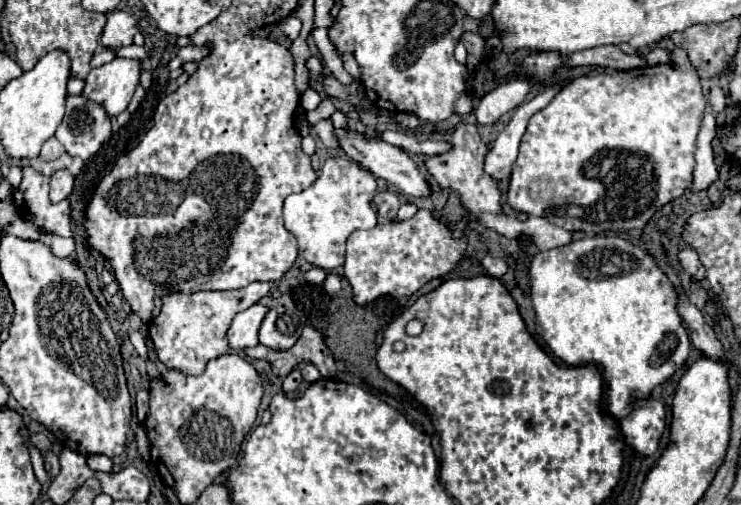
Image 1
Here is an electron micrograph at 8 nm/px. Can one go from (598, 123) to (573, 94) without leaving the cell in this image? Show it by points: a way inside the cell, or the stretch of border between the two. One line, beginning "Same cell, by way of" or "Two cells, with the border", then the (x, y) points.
Same cell, by way of (569, 105)

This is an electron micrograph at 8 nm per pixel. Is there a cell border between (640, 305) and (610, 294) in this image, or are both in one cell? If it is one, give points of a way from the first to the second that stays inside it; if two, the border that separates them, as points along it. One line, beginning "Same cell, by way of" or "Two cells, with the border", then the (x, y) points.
Same cell, by way of (642, 302)

